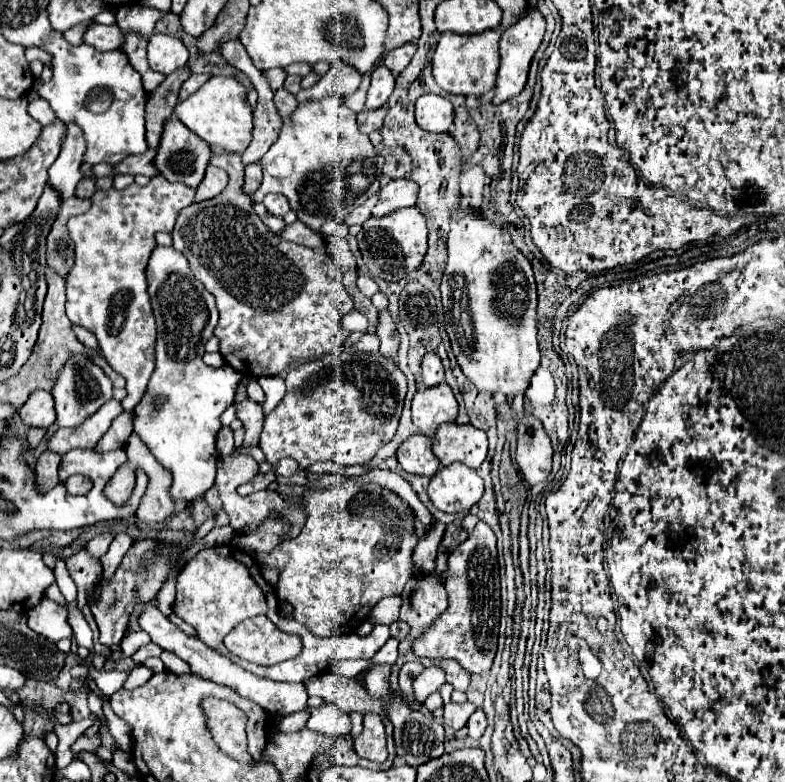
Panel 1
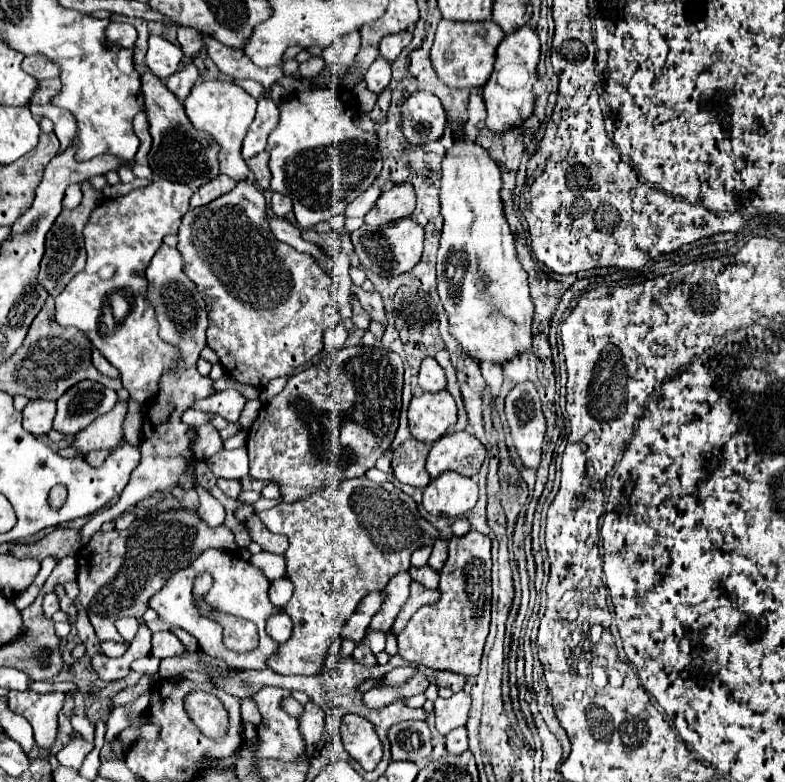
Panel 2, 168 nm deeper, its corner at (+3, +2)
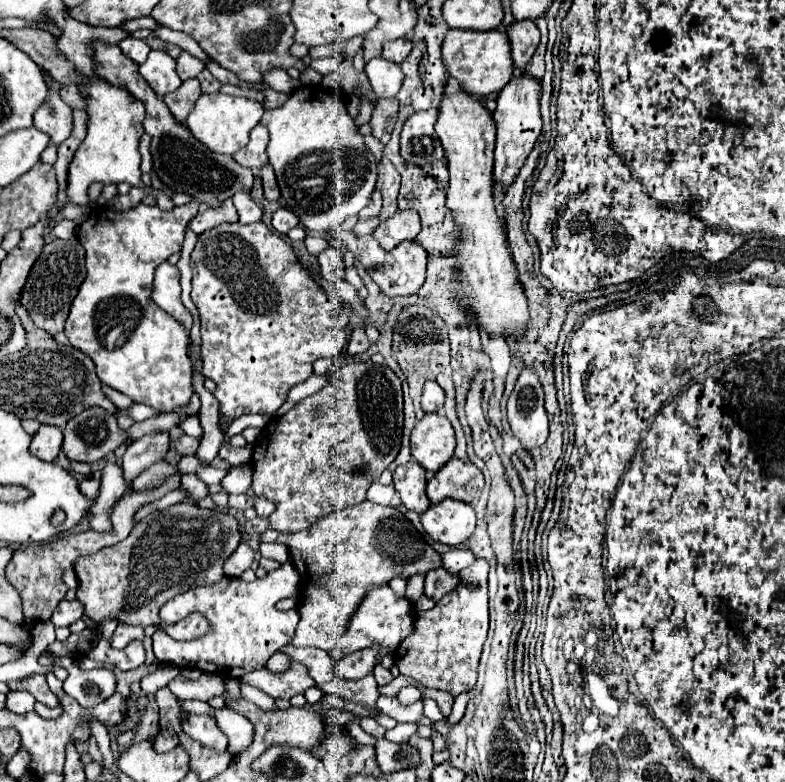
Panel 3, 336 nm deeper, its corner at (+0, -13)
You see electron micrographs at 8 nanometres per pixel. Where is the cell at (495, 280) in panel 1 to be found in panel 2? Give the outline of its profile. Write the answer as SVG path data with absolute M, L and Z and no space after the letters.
M464 127L454 129L454 133L456 145L452 145L446 151L442 163L440 201L444 229L438 249L438 295L448 313L450 333L458 339L464 353L468 353L474 361L492 361L502 365L510 361L514 355L524 353L532 347L530 327L534 305L528 291L528 275L518 261L514 237L502 211L502 177L496 161L488 155L488 151L482 145L478 145L466 135Z

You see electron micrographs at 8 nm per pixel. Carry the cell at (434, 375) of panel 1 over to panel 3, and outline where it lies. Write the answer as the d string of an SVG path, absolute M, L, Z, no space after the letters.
M427 380L427 384L423 386L423 398L421 398L423 410L439 412L443 408L443 402L445 402L445 390L435 380Z

